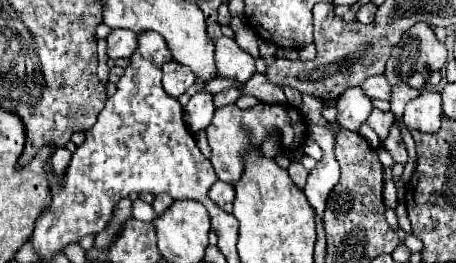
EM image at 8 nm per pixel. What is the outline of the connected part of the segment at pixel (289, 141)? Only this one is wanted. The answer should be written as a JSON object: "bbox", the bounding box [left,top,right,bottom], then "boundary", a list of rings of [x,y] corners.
{"bbox":[206,104,308,184],"boundary":[[[228,104],[224,108],[218,108],[210,126],[206,128],[208,144],[212,148],[210,162],[218,174],[220,180],[228,184],[240,182],[244,174],[244,156],[252,150],[258,148],[268,136],[278,136],[280,144],[288,148],[300,148],[304,138],[308,136],[308,122],[300,114],[300,110],[292,106],[282,106],[282,104],[256,104],[248,110],[238,108],[236,104]]]}

